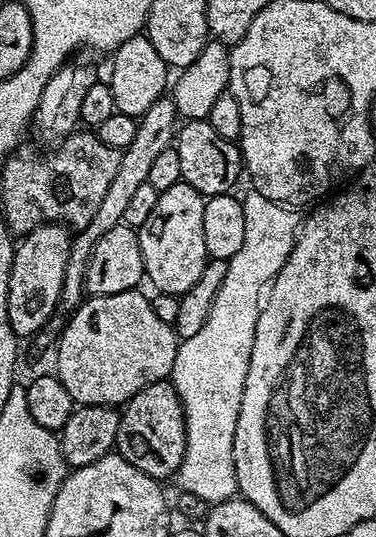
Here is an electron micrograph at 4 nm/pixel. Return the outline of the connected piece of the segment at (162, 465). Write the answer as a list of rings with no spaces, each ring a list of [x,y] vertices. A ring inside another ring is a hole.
[[[167,380],[145,386],[119,413],[115,448],[137,470],[162,481],[163,476],[174,477],[185,458],[187,427],[183,416],[183,404],[177,390]]]

